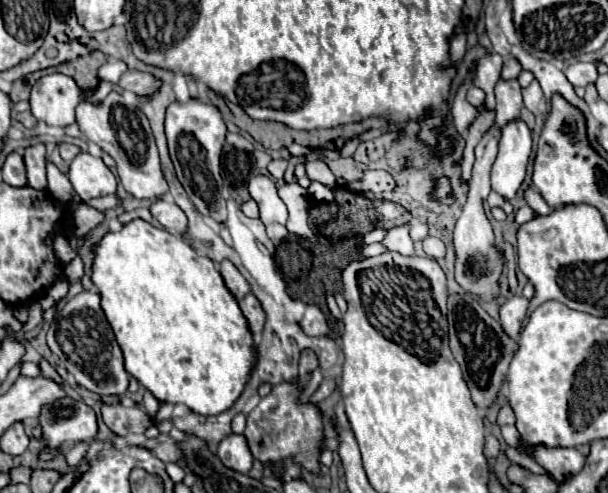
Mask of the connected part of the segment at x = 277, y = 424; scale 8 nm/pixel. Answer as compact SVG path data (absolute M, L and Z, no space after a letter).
M281 383L275 385L273 391L261 399L261 403L255 407L255 411L247 417L245 437L249 443L249 449L255 459L259 461L279 461L291 457L295 463L303 465L305 469L317 473L319 471L319 445L323 441L323 423L319 409L315 405L299 405L299 389L293 383Z

